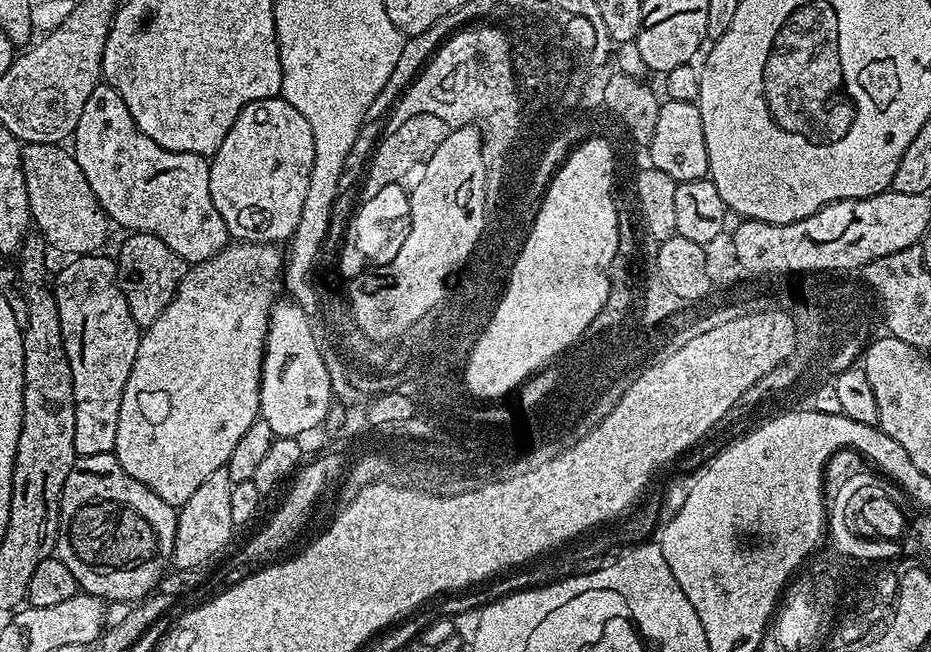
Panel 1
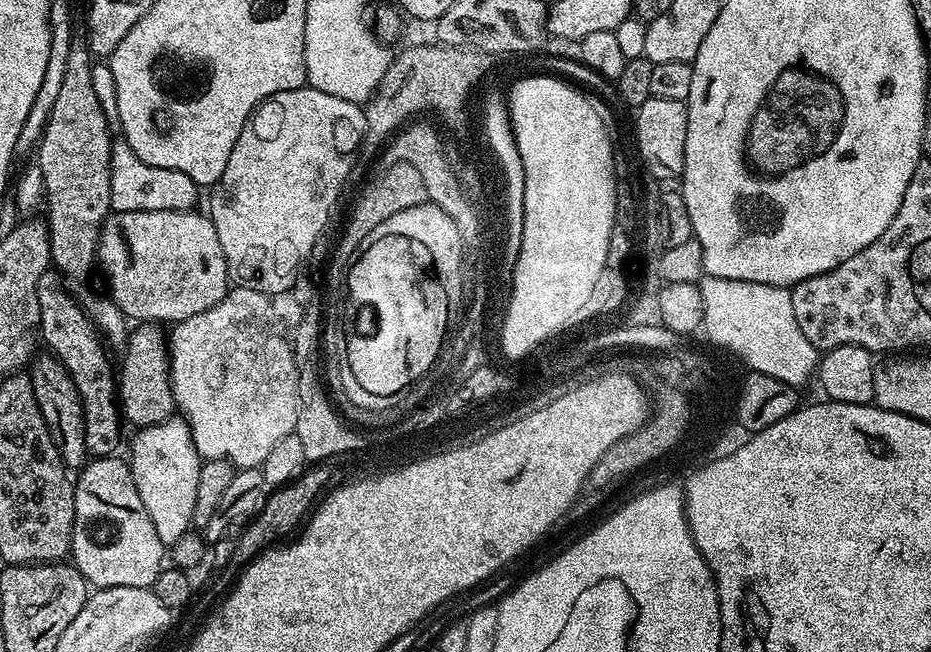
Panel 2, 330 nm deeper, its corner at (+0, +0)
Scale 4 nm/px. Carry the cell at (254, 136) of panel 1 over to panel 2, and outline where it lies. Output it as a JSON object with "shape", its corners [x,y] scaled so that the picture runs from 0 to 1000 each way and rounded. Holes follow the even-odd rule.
{"shape":[[[317,135],[294,144],[285,153],[274,172],[266,181],[266,192],[256,206],[256,218],[251,218],[251,230],[247,230],[247,248],[243,248],[243,261],[238,273],[227,290],[228,321],[226,330],[230,347],[234,353],[234,371],[238,371],[238,390],[243,390],[243,408],[245,422],[250,437],[269,445],[285,448],[289,457],[296,457],[300,448],[313,449],[319,434],[318,422],[322,417],[322,403],[335,387],[335,379],[344,368],[352,336],[357,331],[357,317],[378,264],[378,238],[386,235],[389,227],[391,201],[393,199],[393,181],[391,166],[380,156],[372,156],[372,150],[359,150],[359,144],[346,144],[340,135]]]}

